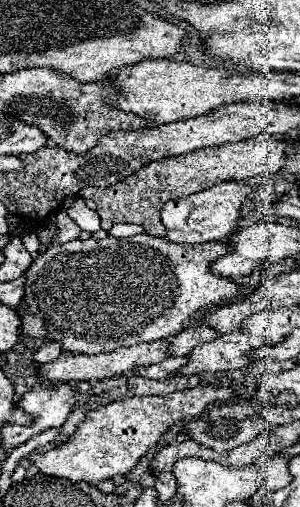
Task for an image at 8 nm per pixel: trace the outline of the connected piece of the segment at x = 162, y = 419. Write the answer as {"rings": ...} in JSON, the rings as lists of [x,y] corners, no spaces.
{"rings":[[[193,388],[171,392],[165,396],[135,396],[125,398],[97,410],[91,410],[87,418],[79,424],[73,438],[69,438],[63,446],[49,450],[45,454],[33,454],[33,464],[47,476],[63,476],[73,482],[103,482],[111,480],[119,474],[131,472],[139,460],[159,444],[165,432],[179,420],[197,418],[203,410],[219,398],[215,388]]]}

